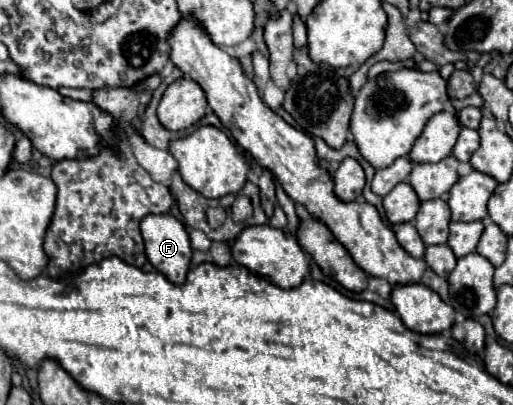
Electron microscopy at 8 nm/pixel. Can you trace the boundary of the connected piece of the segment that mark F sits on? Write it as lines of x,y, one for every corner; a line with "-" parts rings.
148,214
140,222
140,232
150,264
172,284
184,284
192,258
192,246
184,224
172,214

